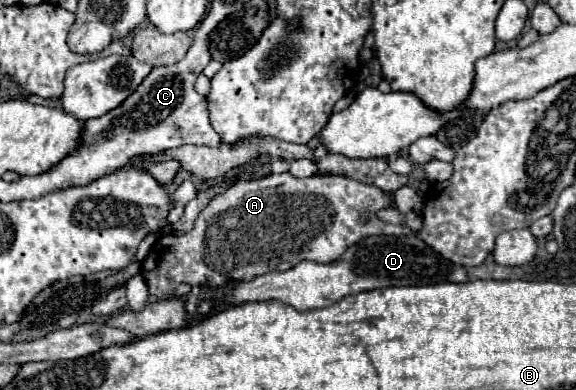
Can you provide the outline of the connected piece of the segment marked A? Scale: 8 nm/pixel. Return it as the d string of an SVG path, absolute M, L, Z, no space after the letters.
M284 172L284 174L270 174L260 180L238 180L234 186L228 186L222 194L210 200L210 204L198 214L198 220L188 234L160 236L158 242L152 246L152 250L160 250L160 244L170 244L170 248L162 254L162 258L158 256L158 260L148 254L148 258L142 262L142 276L146 278L148 290L152 296L168 298L172 296L174 288L180 282L190 284L190 286L220 288L220 286L226 286L230 280L248 282L254 276L260 276L266 272L290 270L294 264L302 260L334 262L336 258L344 254L348 246L372 234L386 234L386 236L412 234L408 226L394 226L394 224L382 222L376 216L376 210L390 206L390 204L392 204L390 198L376 186L362 184L358 180L352 180L346 176L334 176L334 174L314 174L310 178L294 178L290 172Z

